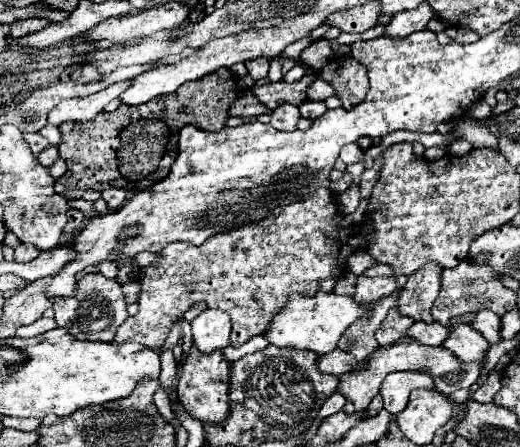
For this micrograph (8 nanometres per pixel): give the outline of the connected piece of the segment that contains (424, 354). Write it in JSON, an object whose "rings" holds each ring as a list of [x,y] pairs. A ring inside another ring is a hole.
{"rings":[[[399,343],[399,345],[387,347],[387,349],[373,351],[365,371],[361,371],[359,375],[353,375],[353,373],[345,375],[341,379],[337,391],[353,401],[355,411],[363,411],[369,407],[371,399],[379,393],[383,379],[393,371],[427,371],[435,379],[435,391],[451,395],[457,389],[469,389],[479,379],[483,367],[485,367],[485,359],[483,359],[483,363],[459,363],[459,359],[455,359],[455,355],[451,355],[451,351],[447,351],[445,347],[429,347],[429,345],[419,345],[419,343]]]}

